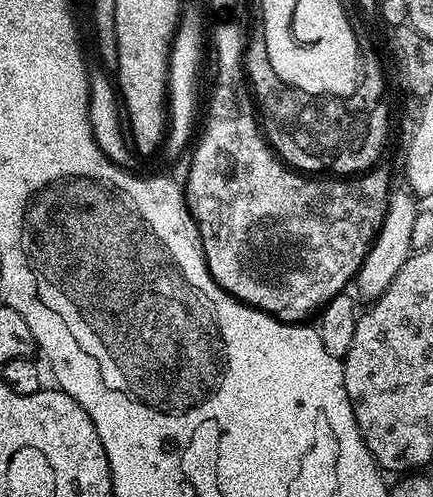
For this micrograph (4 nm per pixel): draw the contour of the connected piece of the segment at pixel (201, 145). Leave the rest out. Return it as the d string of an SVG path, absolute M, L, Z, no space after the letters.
M227 22L215 30L215 54L219 57L219 71L215 74L215 91L211 94L211 103L207 106L207 123L202 123L201 133L193 146L192 168L189 170L188 180L185 185L187 209L191 211L191 218L199 229L199 239L203 245L203 255L207 261L209 272L222 290L244 302L254 310L262 310L272 318L281 322L292 324L302 323L312 314L318 315L324 306L329 304L339 294L348 289L347 286L356 281L359 269L363 267L365 256L369 248L379 235L381 224L387 215L387 203L391 201L391 174L383 166L375 166L371 174L363 174L360 178L331 178L335 176L308 176L286 165L278 153L269 145L264 131L261 129L260 119L257 117L256 107L253 105L252 95L249 93L248 83L245 81L245 34L238 30L233 23Z

